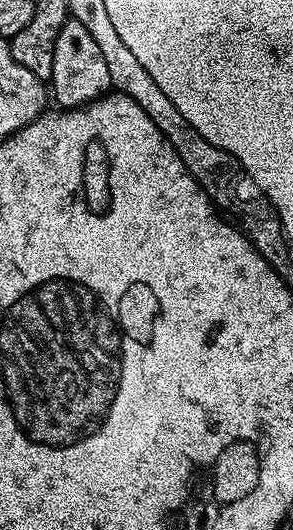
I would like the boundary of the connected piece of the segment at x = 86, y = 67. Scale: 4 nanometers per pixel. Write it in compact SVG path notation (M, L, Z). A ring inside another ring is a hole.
M73 16L66 19L60 36L56 38L56 48L52 52L52 76L48 79L52 98L62 108L77 108L87 106L112 90L108 63L104 60L104 52L100 52L100 44L92 40L92 32L80 24Z

